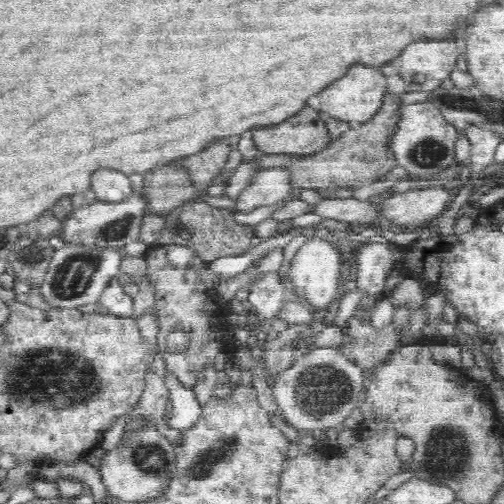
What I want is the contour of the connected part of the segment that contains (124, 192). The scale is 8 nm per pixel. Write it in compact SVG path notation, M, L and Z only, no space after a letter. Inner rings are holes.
M98 167L90 174L90 189L98 201L118 201L132 192L128 174L115 168Z

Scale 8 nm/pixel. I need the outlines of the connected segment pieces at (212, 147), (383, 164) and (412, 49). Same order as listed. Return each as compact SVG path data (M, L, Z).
M225 137L206 144L200 152L181 157L179 162L189 170L196 186L206 188L217 180L217 175L228 162L230 151L230 142Z
M389 92L385 94L385 103L380 111L366 122L353 124L351 130L344 132L338 140L326 144L322 150L310 154L296 153L271 153L260 154L251 162L257 163L260 168L266 166L287 166L292 173L291 184L294 187L312 188L315 190L326 190L332 188L358 188L362 185L369 185L381 181L385 176L388 176L397 166L394 157L390 156L390 150L387 150L387 142L390 141L391 134L395 128L395 121L399 114L398 97Z
M455 38L449 41L424 42L418 46L406 46L400 54L399 75L407 92L434 91L449 78L462 52L461 43Z

